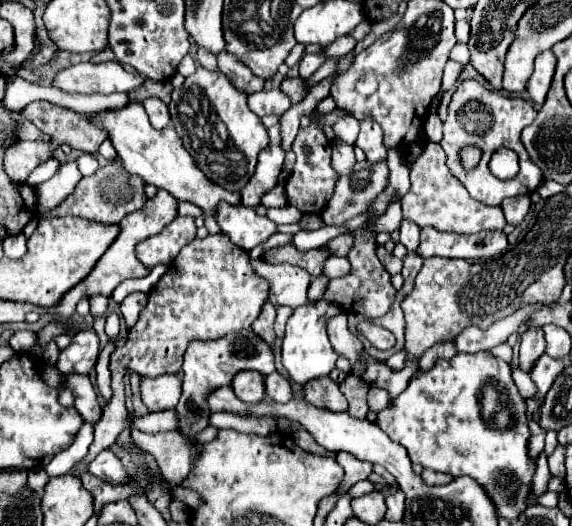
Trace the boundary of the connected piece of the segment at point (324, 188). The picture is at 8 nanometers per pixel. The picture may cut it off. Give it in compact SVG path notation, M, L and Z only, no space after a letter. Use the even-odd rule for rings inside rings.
M335 109L327 115L315 115L313 113L315 123L311 123L309 127L301 127L295 141L293 141L293 151L297 155L297 161L295 161L291 177L285 183L285 193L287 193L289 205L297 207L305 215L321 215L323 213L323 207L331 199L335 183L339 179L339 173L331 165L331 143L327 141L325 133L321 131L319 125L333 125L337 119L341 119L345 115L347 113L341 109ZM307 149L309 149L309 155L307 155Z

